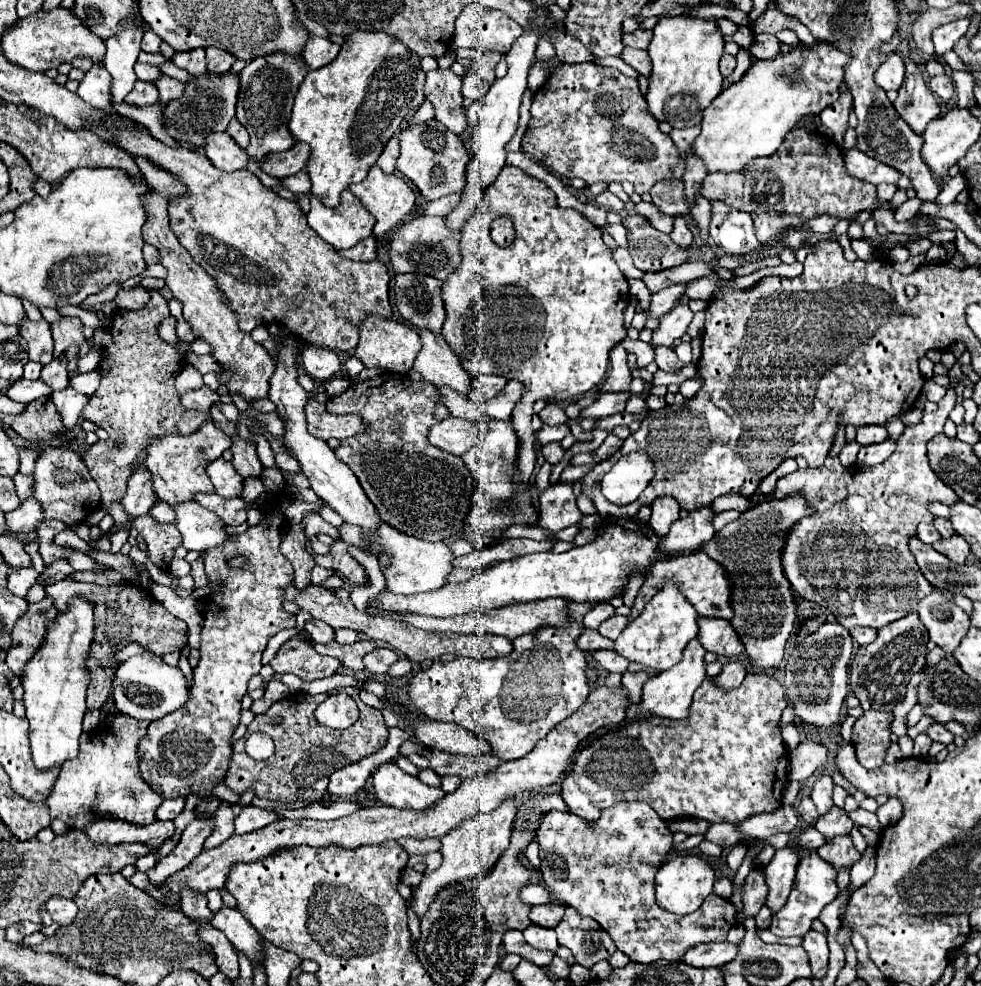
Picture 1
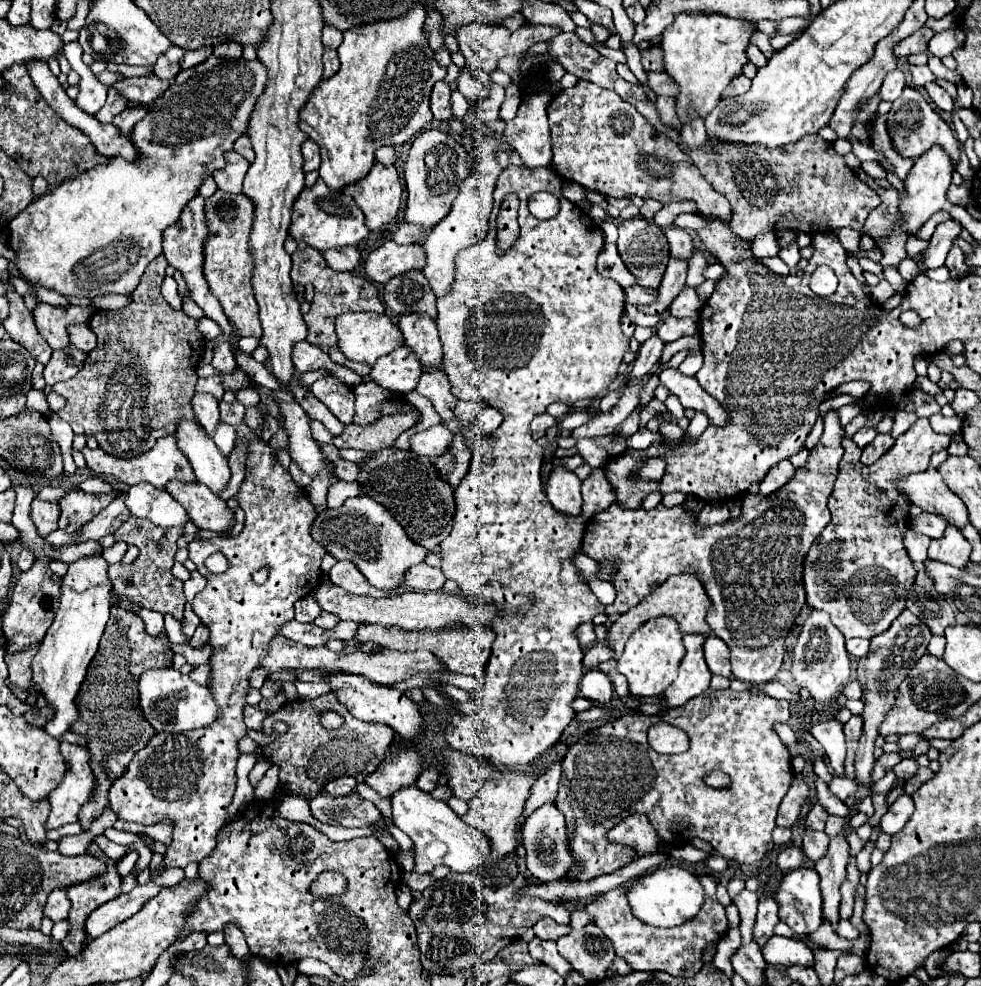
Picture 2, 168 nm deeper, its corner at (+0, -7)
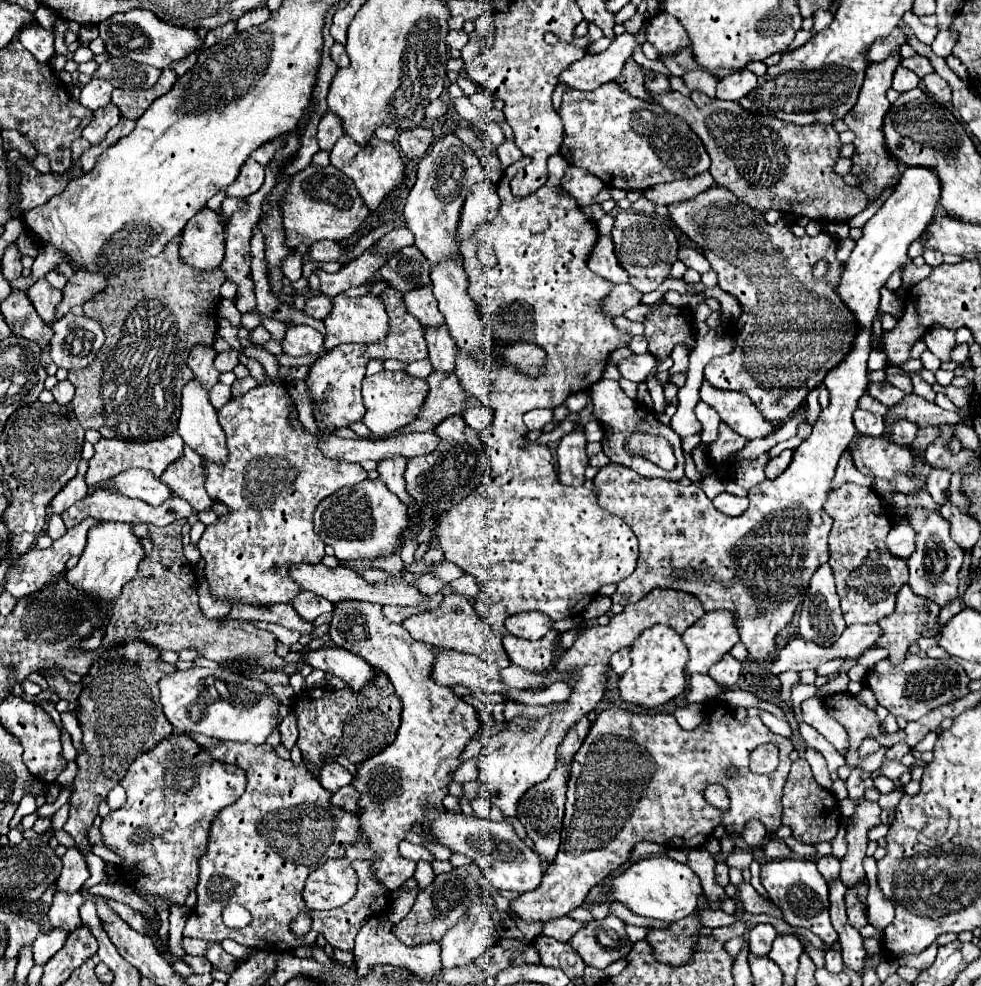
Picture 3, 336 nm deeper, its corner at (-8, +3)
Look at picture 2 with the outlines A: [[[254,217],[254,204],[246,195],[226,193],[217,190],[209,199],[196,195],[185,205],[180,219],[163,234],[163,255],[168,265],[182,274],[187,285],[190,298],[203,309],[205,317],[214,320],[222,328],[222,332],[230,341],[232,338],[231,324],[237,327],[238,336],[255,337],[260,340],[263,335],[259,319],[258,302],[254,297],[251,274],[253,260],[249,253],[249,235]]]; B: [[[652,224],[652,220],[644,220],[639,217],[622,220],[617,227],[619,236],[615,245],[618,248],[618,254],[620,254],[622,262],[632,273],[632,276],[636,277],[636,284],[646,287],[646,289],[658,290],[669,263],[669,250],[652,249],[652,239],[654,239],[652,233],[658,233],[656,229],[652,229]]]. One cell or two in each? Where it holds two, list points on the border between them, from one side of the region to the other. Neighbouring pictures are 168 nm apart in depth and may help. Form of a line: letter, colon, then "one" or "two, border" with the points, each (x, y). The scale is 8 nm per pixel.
A: two, border (205, 199), (204, 217), (208, 236), (203, 245), (204, 279), (231, 323)
B: one

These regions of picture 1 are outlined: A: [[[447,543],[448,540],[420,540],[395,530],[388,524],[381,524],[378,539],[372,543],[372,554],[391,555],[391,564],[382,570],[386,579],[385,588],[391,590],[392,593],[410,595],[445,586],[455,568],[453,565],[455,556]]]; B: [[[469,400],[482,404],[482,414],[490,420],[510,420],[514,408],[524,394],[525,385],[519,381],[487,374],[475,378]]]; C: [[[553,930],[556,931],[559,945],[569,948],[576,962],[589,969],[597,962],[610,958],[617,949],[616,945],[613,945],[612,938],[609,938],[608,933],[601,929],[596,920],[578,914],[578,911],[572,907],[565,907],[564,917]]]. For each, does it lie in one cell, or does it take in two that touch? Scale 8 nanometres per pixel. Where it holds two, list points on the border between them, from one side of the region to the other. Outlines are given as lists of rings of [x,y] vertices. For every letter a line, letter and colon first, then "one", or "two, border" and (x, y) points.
A: one
B: two, border (508, 380), (498, 393), (482, 404)
C: one

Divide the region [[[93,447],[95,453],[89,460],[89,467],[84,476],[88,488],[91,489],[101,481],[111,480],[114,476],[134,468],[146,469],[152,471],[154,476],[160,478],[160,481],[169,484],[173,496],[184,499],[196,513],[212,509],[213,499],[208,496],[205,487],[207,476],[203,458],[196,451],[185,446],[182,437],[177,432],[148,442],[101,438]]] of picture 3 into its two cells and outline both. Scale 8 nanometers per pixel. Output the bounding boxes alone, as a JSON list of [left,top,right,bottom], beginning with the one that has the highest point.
[[84,432,185,489],[160,446,213,513]]

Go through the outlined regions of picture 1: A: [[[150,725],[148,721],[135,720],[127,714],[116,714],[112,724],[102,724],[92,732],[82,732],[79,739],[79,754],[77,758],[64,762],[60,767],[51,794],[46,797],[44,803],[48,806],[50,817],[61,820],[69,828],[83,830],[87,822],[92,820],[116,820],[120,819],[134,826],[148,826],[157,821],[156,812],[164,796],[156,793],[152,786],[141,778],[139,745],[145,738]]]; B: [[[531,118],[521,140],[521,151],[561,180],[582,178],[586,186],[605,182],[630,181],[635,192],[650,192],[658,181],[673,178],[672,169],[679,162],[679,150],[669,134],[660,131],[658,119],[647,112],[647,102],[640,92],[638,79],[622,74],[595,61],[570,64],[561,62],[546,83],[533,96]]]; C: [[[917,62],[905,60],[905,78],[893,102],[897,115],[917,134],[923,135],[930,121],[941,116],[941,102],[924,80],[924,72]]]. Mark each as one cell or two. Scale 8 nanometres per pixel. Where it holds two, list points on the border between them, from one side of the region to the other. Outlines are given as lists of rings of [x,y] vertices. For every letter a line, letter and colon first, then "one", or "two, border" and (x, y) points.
A: one
B: one
C: one

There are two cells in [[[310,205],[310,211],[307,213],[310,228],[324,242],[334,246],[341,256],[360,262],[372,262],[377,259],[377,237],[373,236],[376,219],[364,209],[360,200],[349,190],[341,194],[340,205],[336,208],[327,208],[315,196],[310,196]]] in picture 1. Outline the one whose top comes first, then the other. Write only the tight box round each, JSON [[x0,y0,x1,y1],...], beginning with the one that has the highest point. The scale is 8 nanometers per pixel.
[[307,190,376,251],[338,237,377,262]]

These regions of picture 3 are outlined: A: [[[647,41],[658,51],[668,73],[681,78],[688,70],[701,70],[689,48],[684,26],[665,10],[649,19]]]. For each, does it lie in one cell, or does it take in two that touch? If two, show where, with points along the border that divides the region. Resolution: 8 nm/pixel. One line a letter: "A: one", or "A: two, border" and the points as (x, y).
A: two, border (688, 48), (683, 47), (676, 52), (659, 56)

